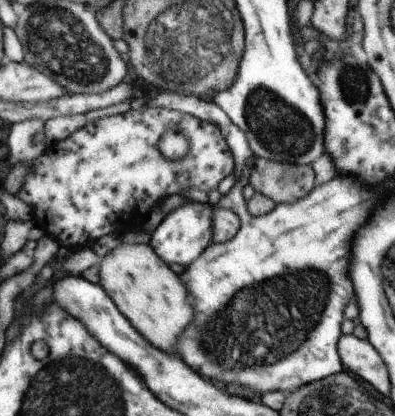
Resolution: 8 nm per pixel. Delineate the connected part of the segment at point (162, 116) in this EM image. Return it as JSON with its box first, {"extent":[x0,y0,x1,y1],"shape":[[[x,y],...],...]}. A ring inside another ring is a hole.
{"extent":[19,107,234,251],"shape":[[[160,107],[129,109],[124,114],[104,116],[88,122],[65,140],[48,145],[39,158],[31,160],[19,199],[32,206],[45,234],[55,238],[59,246],[70,251],[89,248],[104,234],[127,230],[134,213],[145,216],[151,211],[152,205],[165,201],[171,194],[182,196],[182,190],[189,187],[203,192],[216,188],[217,183],[231,174],[234,168],[232,154],[227,148],[221,131],[214,124]],[[167,129],[175,129],[187,141],[187,152],[172,162],[162,157],[158,144],[160,136]]]}

